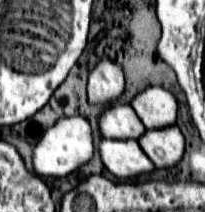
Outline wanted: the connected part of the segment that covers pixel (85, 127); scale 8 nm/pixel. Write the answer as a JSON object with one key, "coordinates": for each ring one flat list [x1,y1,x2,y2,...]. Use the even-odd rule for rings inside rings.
{"coordinates":[[71,116,71,118,61,118,51,126,43,138,39,138,37,146,33,148,33,166,39,176,67,176,87,164,95,154,95,144,93,144,93,132,91,126,85,118,81,116]]}

